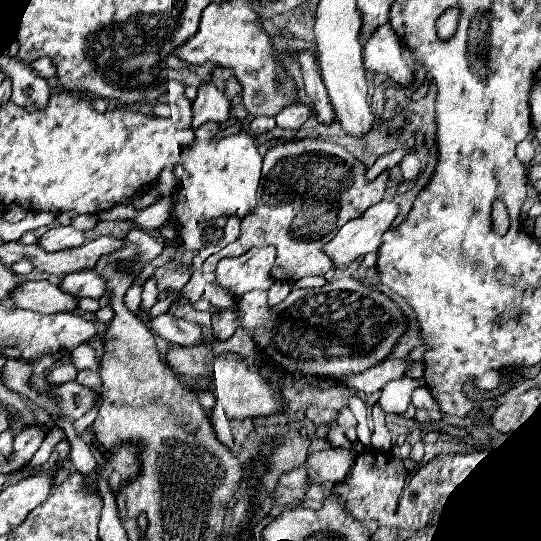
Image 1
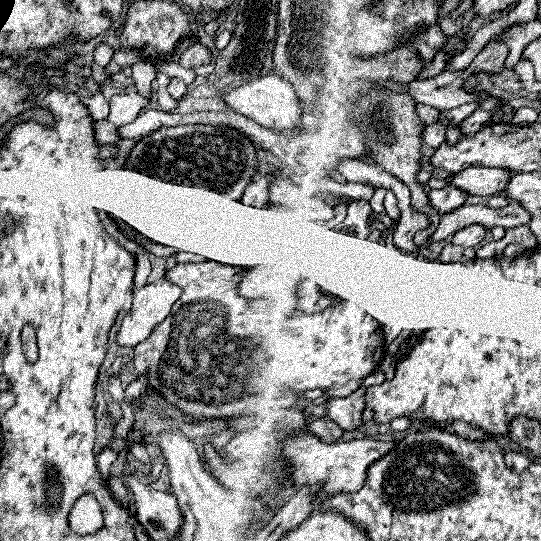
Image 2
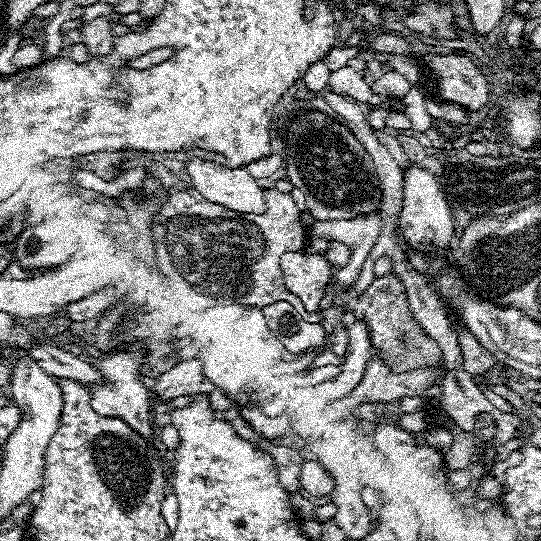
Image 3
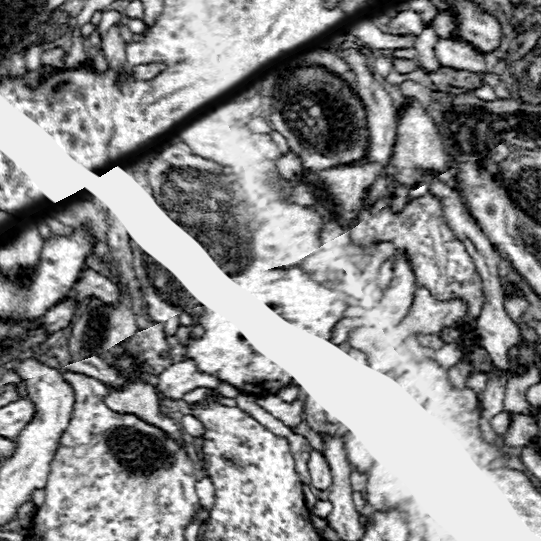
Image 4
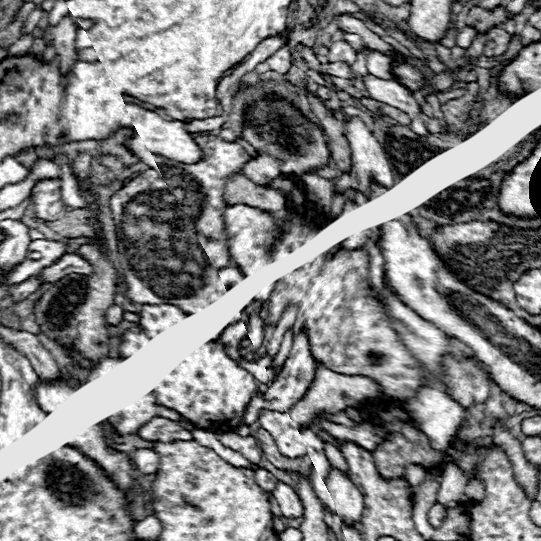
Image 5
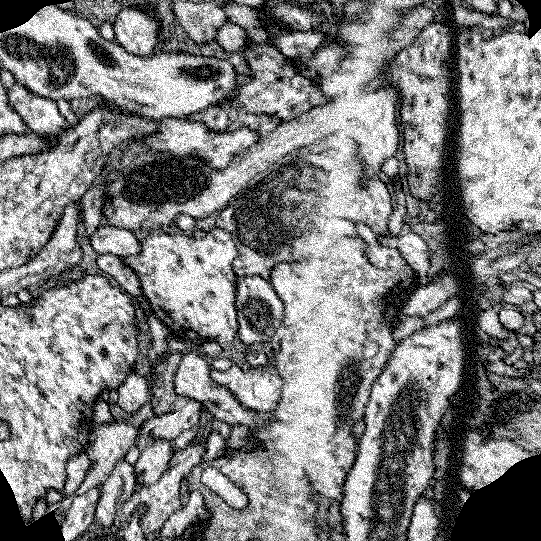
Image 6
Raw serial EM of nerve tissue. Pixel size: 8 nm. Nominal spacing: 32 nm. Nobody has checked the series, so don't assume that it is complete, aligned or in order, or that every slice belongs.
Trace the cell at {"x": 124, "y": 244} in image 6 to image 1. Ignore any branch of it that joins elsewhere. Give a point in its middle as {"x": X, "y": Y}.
{"x": 209, "y": 104}

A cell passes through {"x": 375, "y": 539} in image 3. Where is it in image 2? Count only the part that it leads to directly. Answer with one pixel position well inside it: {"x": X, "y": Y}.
{"x": 537, "y": 189}

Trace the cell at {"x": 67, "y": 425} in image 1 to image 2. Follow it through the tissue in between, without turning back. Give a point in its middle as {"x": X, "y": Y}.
{"x": 435, "y": 38}

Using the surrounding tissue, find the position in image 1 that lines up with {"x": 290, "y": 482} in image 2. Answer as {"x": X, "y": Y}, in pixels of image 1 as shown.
{"x": 266, "y": 38}

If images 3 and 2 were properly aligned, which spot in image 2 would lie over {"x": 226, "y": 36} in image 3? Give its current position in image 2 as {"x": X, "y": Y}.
{"x": 30, "y": 251}

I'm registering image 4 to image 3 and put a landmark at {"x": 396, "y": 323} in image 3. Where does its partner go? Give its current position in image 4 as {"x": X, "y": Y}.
{"x": 438, "y": 245}

